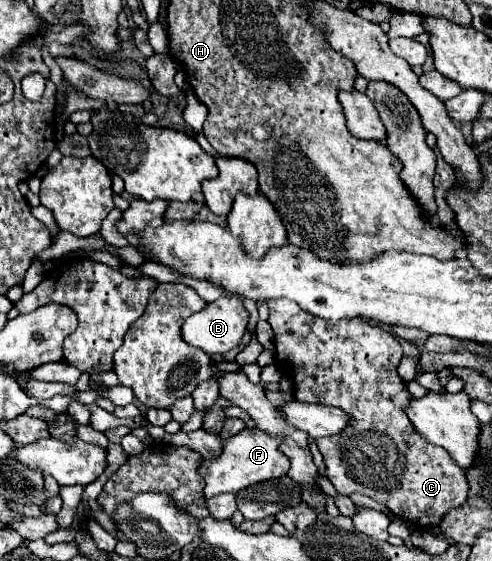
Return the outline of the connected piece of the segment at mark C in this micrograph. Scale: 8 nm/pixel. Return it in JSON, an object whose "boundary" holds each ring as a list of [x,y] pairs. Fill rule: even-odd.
{"boundary":[[[286,298],[268,302],[268,308],[268,322],[274,330],[276,364],[294,382],[294,398],[306,398],[308,402],[336,406],[352,416],[350,426],[346,426],[338,436],[316,440],[316,446],[324,456],[328,478],[334,484],[334,488],[344,496],[356,492],[374,498],[376,502],[388,506],[392,514],[402,518],[408,526],[438,526],[448,510],[460,506],[466,500],[468,482],[464,470],[460,470],[460,466],[456,466],[456,462],[448,458],[446,450],[428,444],[428,440],[416,434],[412,422],[404,412],[412,396],[410,392],[406,392],[404,382],[396,372],[402,360],[402,346],[398,338],[378,326],[368,324],[362,318],[344,318],[342,322],[328,322],[324,318],[316,318],[304,312],[296,302],[290,302]]]}

